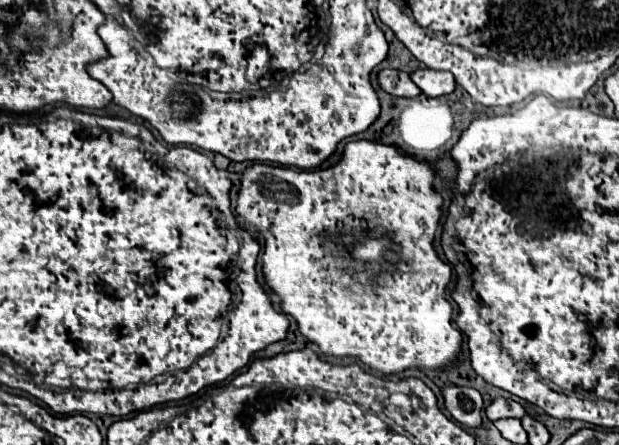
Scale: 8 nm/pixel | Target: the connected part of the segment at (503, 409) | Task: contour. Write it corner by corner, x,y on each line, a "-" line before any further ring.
496,398
488,408
486,416
490,420
500,420
500,418
524,418
526,410
512,398

